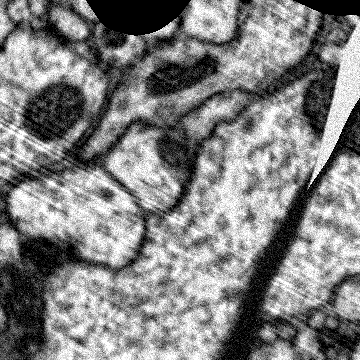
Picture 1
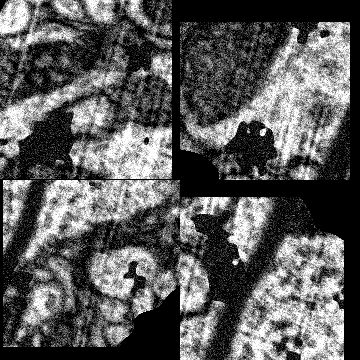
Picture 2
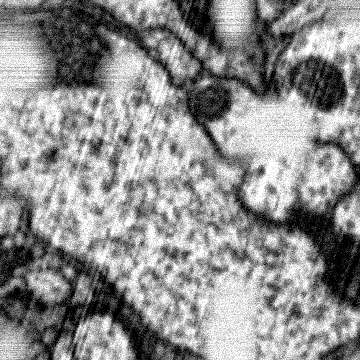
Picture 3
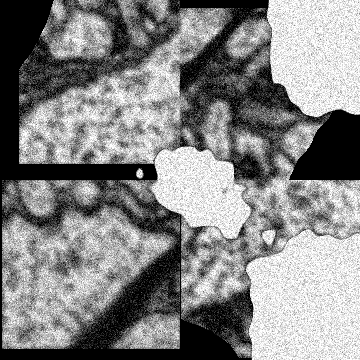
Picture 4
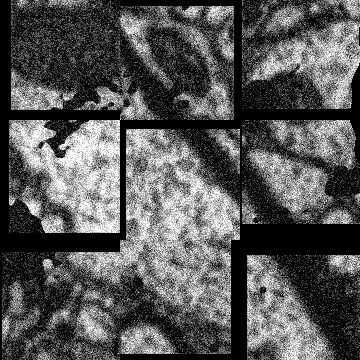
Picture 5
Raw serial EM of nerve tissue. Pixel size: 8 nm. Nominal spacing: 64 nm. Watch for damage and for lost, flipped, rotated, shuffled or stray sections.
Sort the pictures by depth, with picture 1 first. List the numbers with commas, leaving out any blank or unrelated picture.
1, 5, 3, 2, 4

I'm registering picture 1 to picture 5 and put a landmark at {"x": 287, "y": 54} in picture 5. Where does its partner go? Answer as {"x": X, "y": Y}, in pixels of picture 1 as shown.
{"x": 71, "y": 65}

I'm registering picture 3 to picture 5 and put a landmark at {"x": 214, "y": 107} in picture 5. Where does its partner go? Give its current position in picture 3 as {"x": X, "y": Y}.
{"x": 248, "y": 70}

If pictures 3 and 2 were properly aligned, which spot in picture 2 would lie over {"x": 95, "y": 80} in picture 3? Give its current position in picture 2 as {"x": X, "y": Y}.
{"x": 265, "y": 42}

